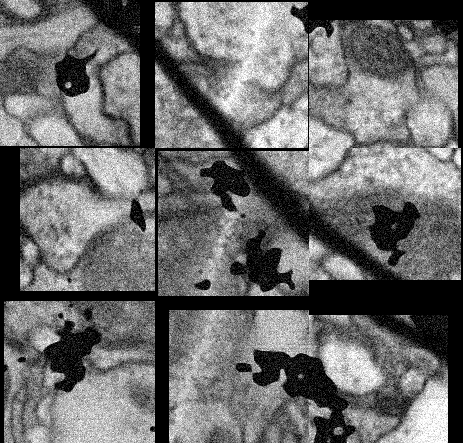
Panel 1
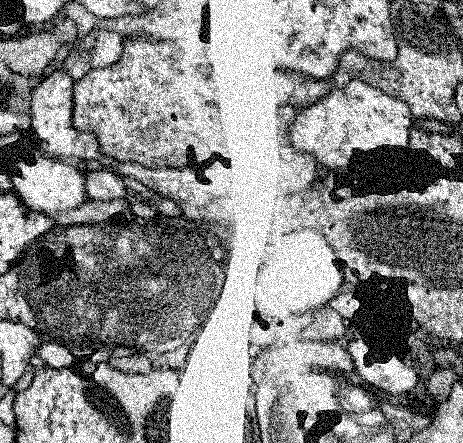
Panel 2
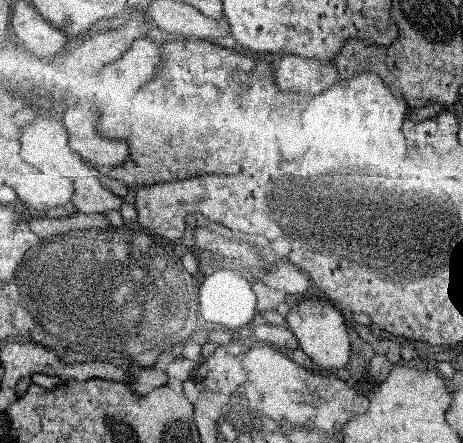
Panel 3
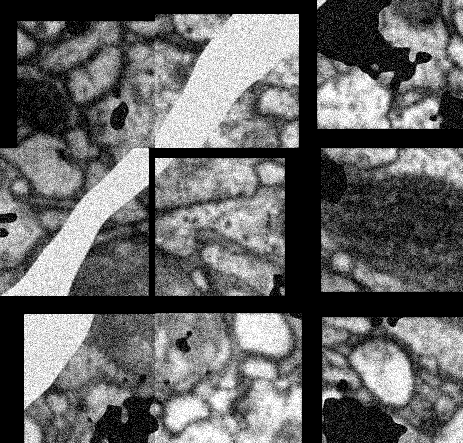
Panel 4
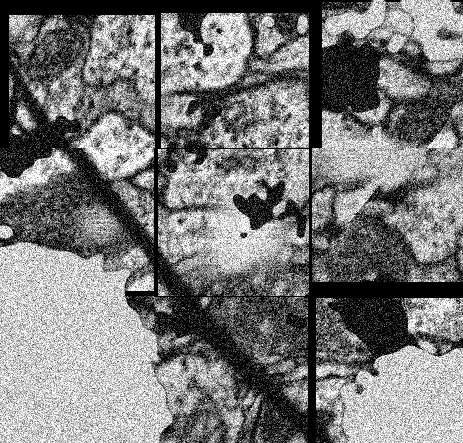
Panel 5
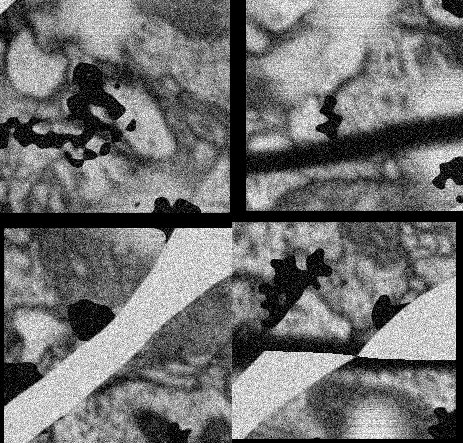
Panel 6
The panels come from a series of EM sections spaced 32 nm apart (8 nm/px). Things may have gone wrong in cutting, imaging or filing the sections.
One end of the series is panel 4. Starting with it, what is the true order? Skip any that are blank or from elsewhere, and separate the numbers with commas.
4, 3, 5, 6, 1, 2

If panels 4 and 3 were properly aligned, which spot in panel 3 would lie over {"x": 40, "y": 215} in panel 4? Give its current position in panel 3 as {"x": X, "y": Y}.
{"x": 26, "y": 223}

